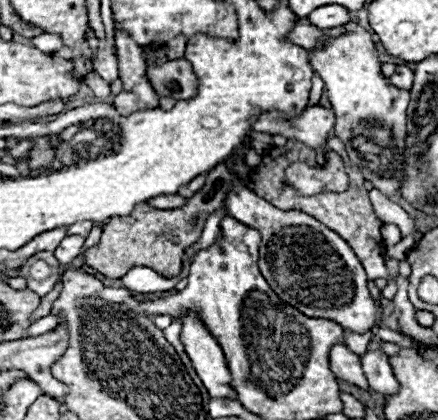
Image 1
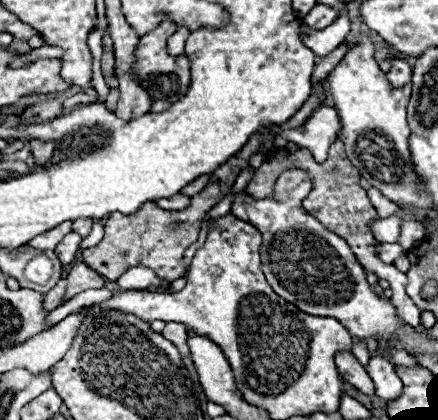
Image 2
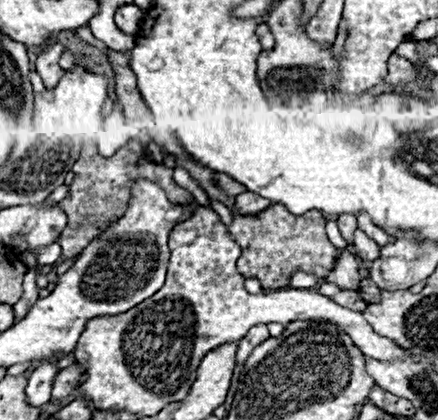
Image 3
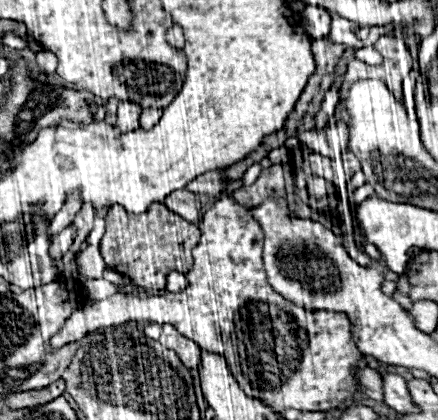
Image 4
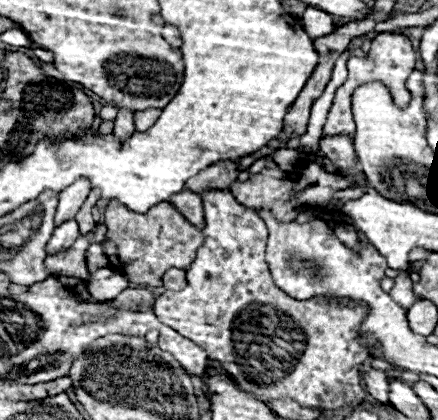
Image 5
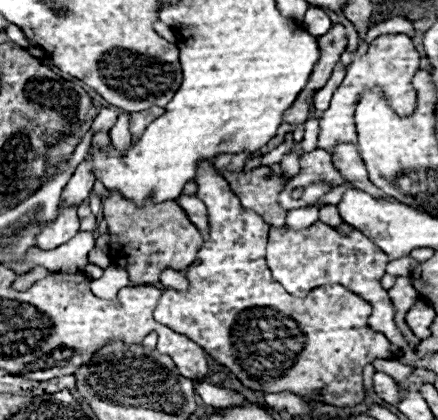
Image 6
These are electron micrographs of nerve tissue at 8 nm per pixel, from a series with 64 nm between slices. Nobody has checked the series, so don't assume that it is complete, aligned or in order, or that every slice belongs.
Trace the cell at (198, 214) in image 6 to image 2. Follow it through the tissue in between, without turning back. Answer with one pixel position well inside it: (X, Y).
(180, 202)

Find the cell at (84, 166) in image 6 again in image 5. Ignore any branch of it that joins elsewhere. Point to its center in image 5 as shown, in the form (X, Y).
(72, 198)

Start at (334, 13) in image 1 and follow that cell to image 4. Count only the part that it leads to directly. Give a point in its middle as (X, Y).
(318, 23)

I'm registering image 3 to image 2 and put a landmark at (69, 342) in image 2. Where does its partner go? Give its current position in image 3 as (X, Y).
(361, 343)

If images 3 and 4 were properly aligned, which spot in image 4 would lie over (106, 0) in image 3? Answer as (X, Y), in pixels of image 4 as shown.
(338, 1)

